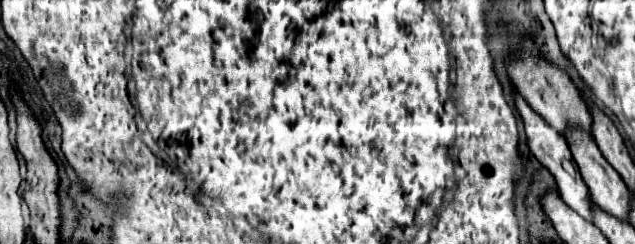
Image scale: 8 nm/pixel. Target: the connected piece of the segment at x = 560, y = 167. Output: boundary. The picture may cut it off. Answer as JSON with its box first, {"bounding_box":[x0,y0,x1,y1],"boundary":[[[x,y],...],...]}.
{"bounding_box":[514,90,592,222],"boundary":[[[514,90],[514,104],[516,104],[516,110],[518,110],[520,116],[522,116],[530,152],[534,154],[534,158],[536,158],[542,166],[546,166],[546,168],[552,172],[552,176],[556,178],[556,184],[558,184],[558,190],[560,190],[562,200],[564,200],[572,210],[576,210],[582,218],[586,218],[588,222],[592,222],[588,186],[584,184],[584,180],[582,180],[582,176],[580,176],[580,172],[578,172],[578,166],[576,166],[576,162],[572,160],[570,148],[566,146],[566,138],[562,138],[562,134],[556,134],[556,130],[550,130],[550,126],[546,126],[546,122],[542,122],[542,118],[538,118],[538,114],[534,114],[534,110],[530,110],[530,104],[522,98],[522,94],[518,94],[518,90]]]}

